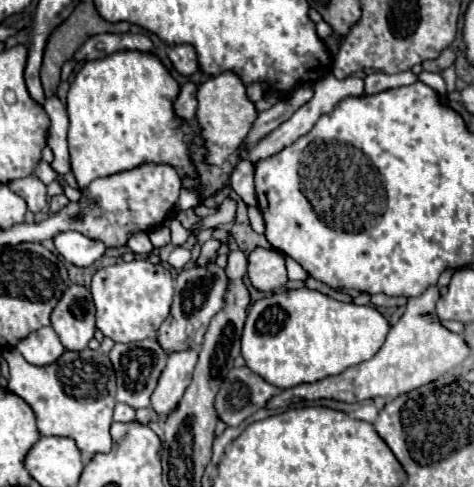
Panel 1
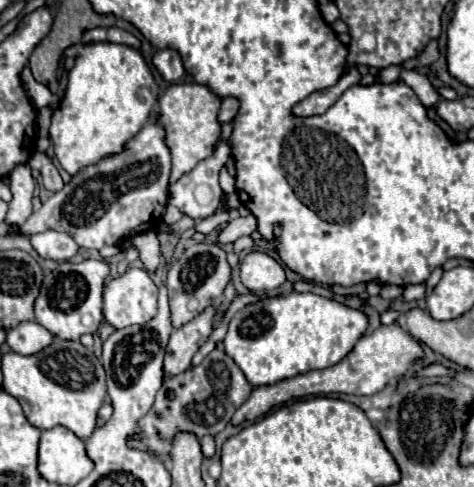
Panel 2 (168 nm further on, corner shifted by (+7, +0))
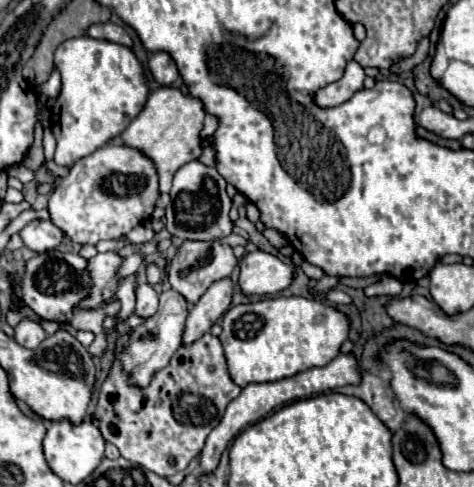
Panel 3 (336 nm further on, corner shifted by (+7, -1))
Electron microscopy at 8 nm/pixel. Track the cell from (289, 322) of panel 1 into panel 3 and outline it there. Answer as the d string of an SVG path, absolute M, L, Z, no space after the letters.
M276 297L228 309L222 319L220 341L234 383L246 387L250 383L270 383L286 379L310 367L322 367L330 363L340 353L340 347L348 339L348 335L350 335L350 319L346 313L306 297Z

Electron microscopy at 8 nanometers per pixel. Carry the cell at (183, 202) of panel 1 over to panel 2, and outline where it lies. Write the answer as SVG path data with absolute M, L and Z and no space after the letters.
M228 142L216 148L214 156L202 160L186 172L176 184L168 190L168 202L174 204L184 216L198 220L208 218L216 212L222 198L222 188L218 184L220 168L230 160L230 146Z

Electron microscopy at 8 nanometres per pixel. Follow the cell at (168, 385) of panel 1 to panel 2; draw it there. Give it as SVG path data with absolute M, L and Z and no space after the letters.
M216 306L204 308L196 318L176 328L170 336L166 356L164 356L164 372L166 376L174 376L184 372L190 366L192 356L200 350L200 346L212 334L212 326L216 320Z

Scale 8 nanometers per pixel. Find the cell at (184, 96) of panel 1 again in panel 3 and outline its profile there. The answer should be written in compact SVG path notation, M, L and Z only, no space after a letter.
M104 145L76 161L48 199L50 221L74 243L96 245L102 239L118 239L148 221L158 201L158 173L150 157L128 145Z

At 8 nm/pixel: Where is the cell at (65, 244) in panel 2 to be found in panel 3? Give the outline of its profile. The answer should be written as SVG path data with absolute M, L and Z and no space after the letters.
M36 219L32 223L28 223L22 231L20 231L20 237L24 241L24 245L34 251L34 253L46 253L46 251L52 251L56 249L64 235L62 231L50 223L50 221L42 221L42 219Z

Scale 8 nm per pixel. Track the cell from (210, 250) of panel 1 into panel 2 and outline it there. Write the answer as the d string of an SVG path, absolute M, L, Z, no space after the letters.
M248 214L246 218L240 216L236 220L230 220L230 224L220 230L220 242L236 242L240 236L250 236L252 232L256 232L256 218L252 214Z

